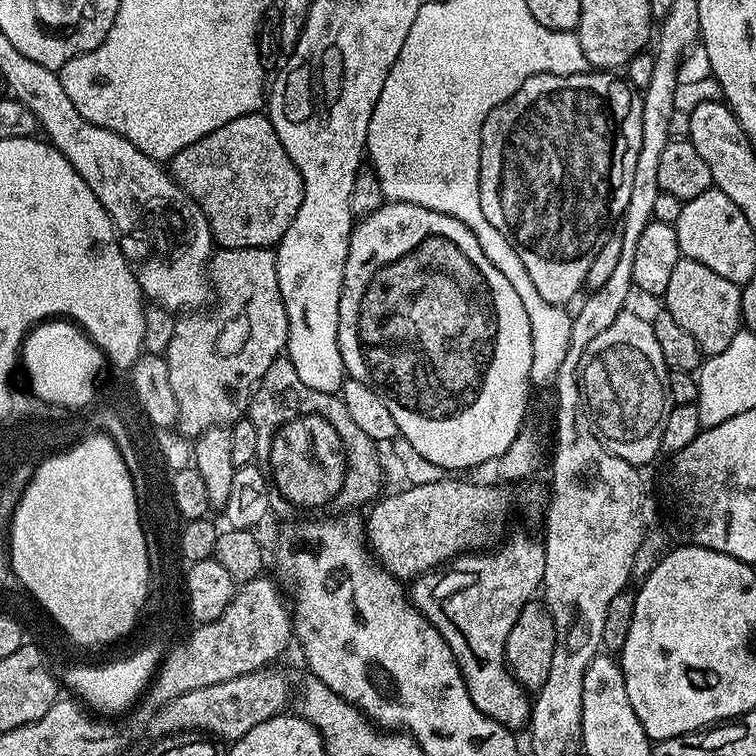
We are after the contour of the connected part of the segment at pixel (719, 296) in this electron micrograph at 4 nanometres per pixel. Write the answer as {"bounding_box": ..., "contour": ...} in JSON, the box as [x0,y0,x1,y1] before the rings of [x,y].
{"bounding_box":[662,258,742,357],"contour":[[[682,258],[670,274],[670,283],[666,285],[662,303],[666,311],[674,314],[674,322],[678,322],[682,330],[688,331],[694,337],[694,342],[698,342],[701,353],[709,357],[722,354],[722,350],[730,346],[734,334],[742,331],[741,291],[741,285],[714,274],[714,270],[702,266],[702,262]]]}

